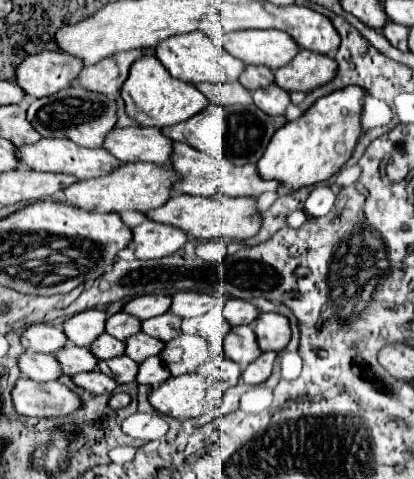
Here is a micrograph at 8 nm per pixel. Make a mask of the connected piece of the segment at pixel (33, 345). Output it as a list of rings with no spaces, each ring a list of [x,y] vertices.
[[[40,322],[40,324],[32,324],[22,332],[20,338],[22,346],[26,350],[34,350],[34,352],[44,352],[44,354],[52,354],[56,352],[60,346],[64,346],[68,342],[64,330],[56,324],[48,324],[48,322]]]

